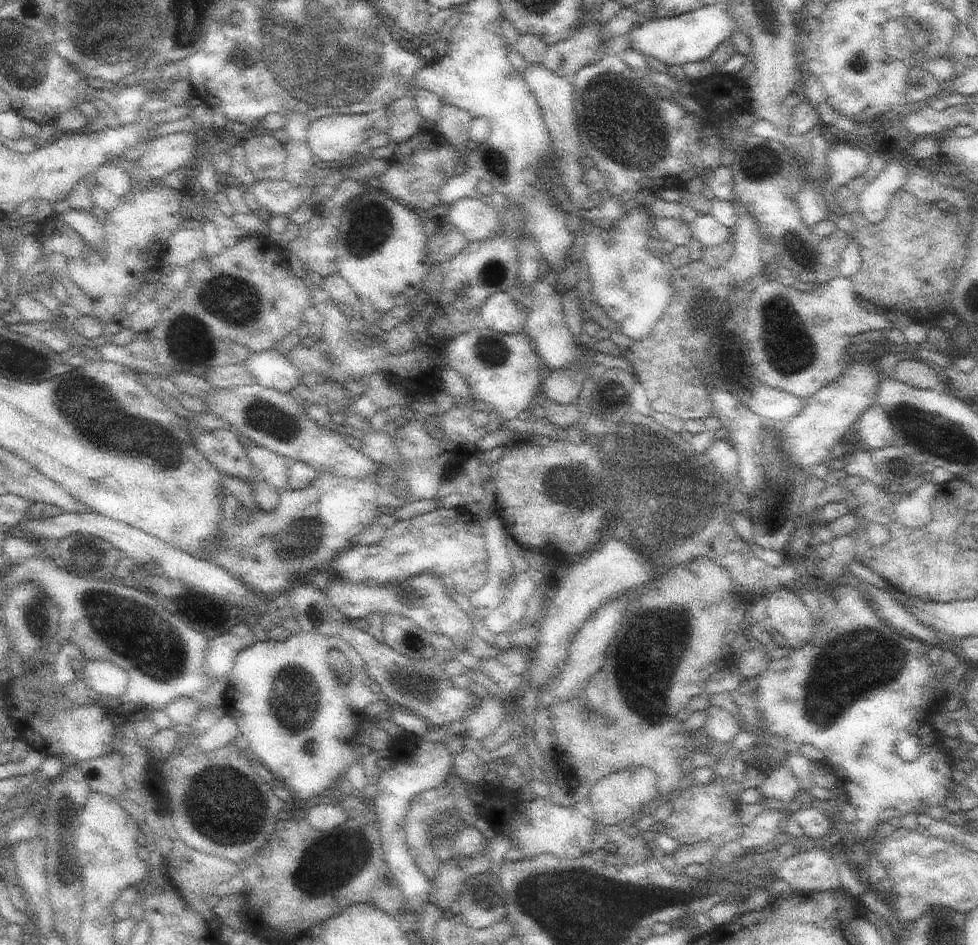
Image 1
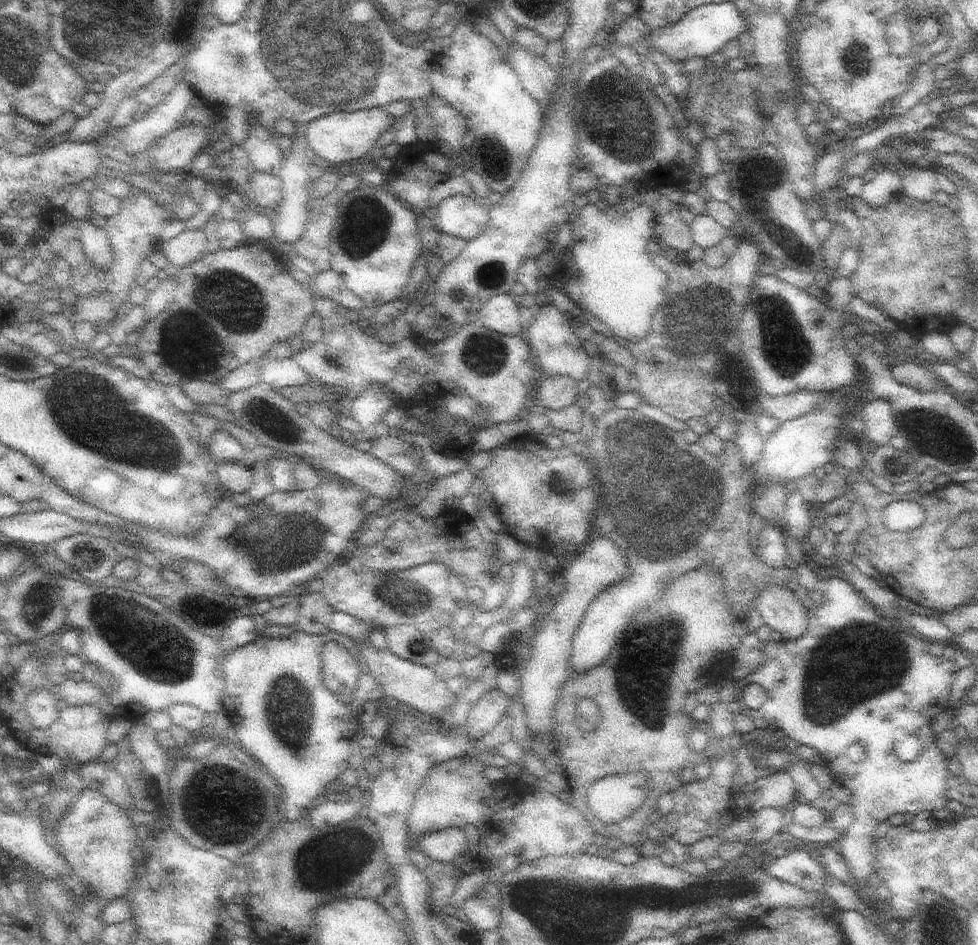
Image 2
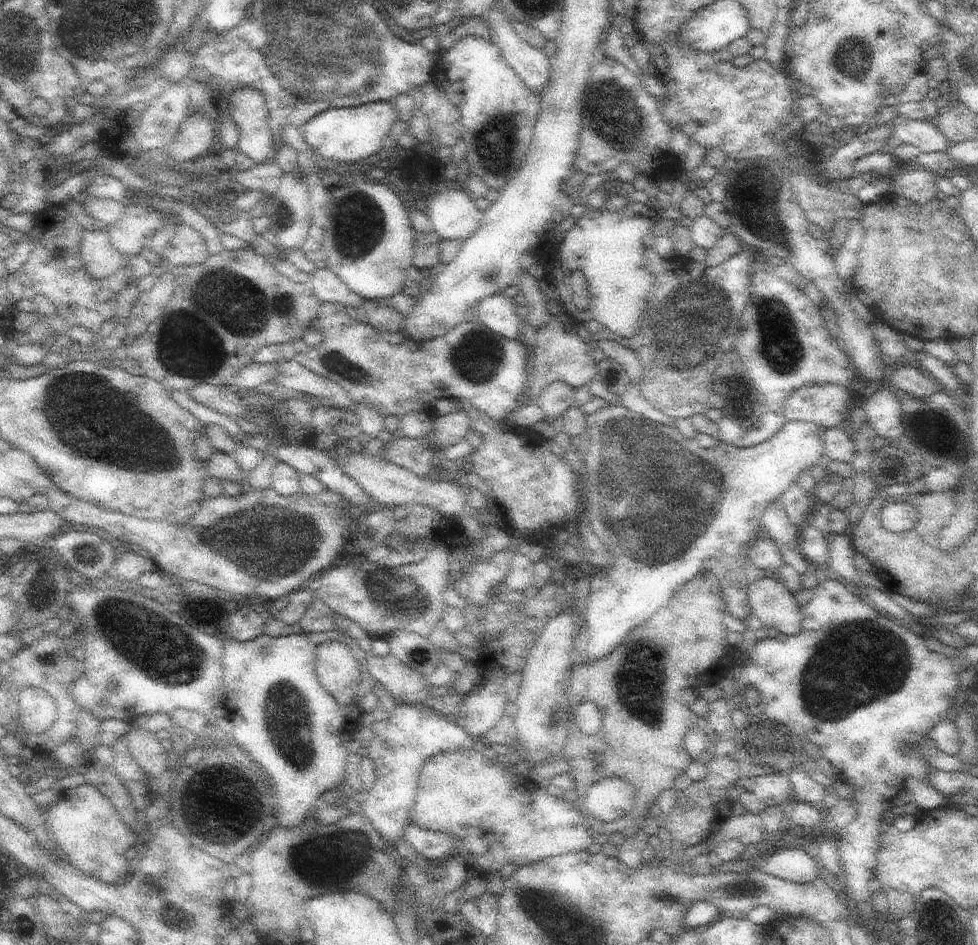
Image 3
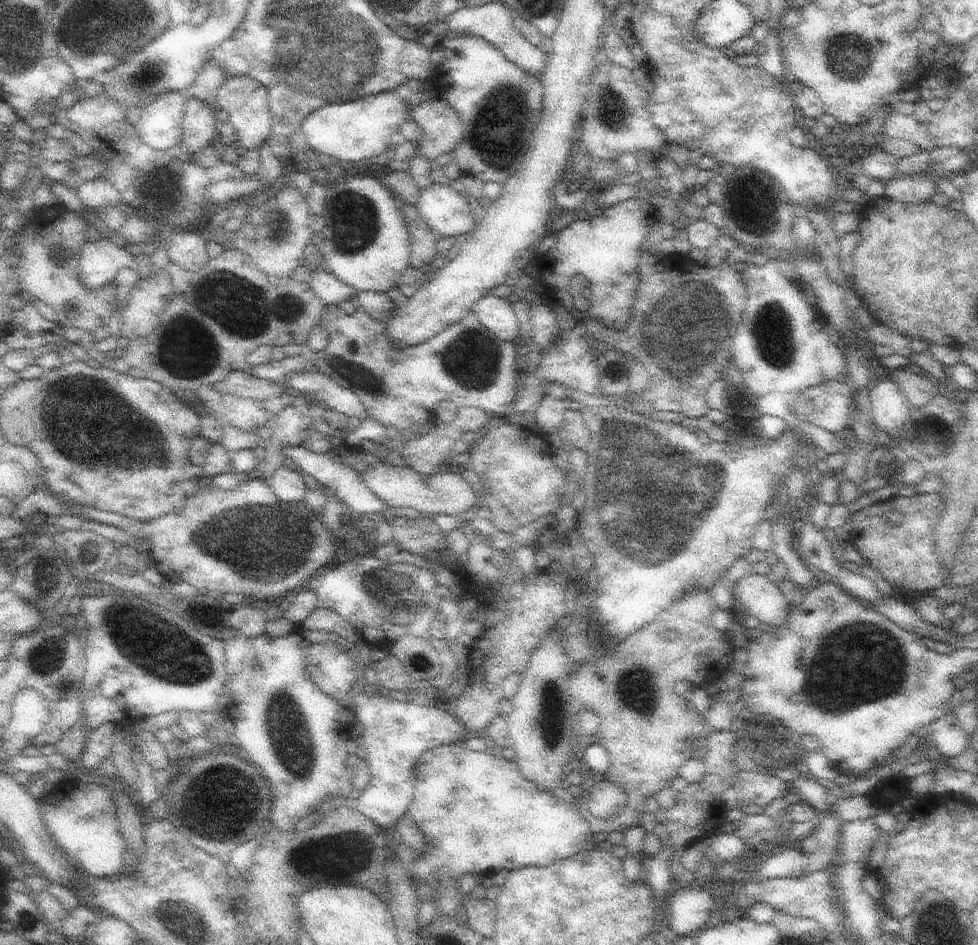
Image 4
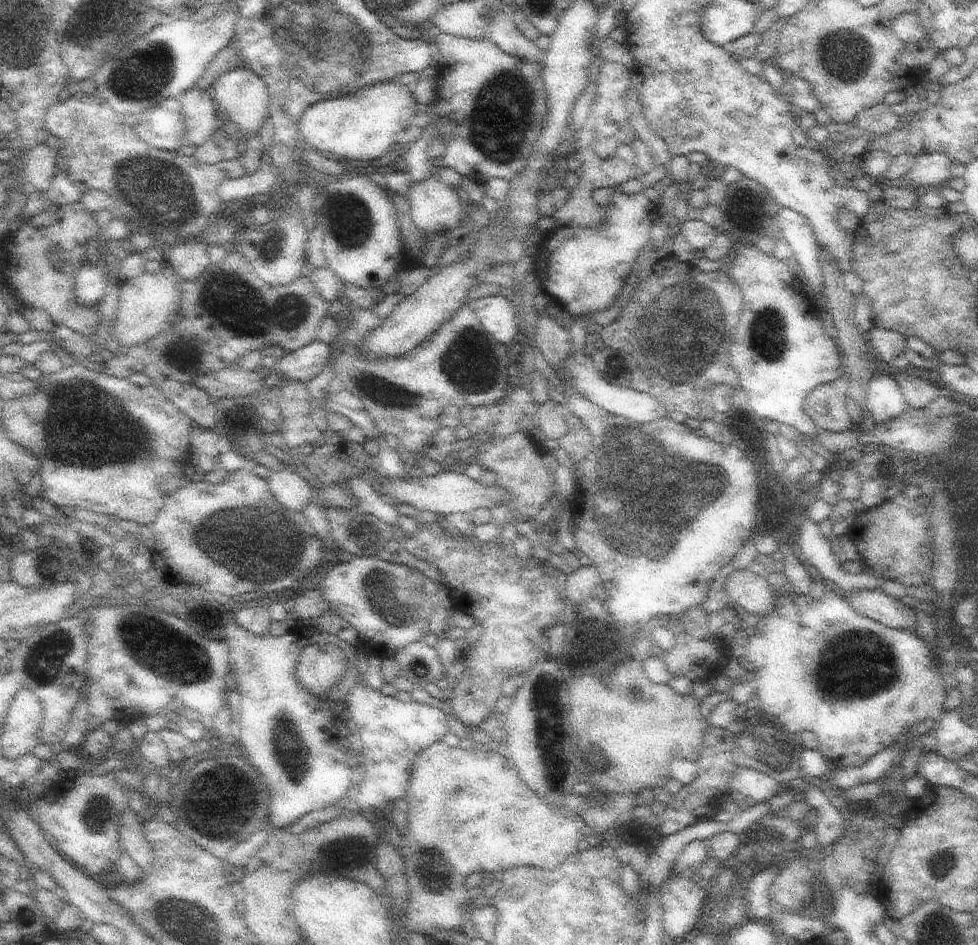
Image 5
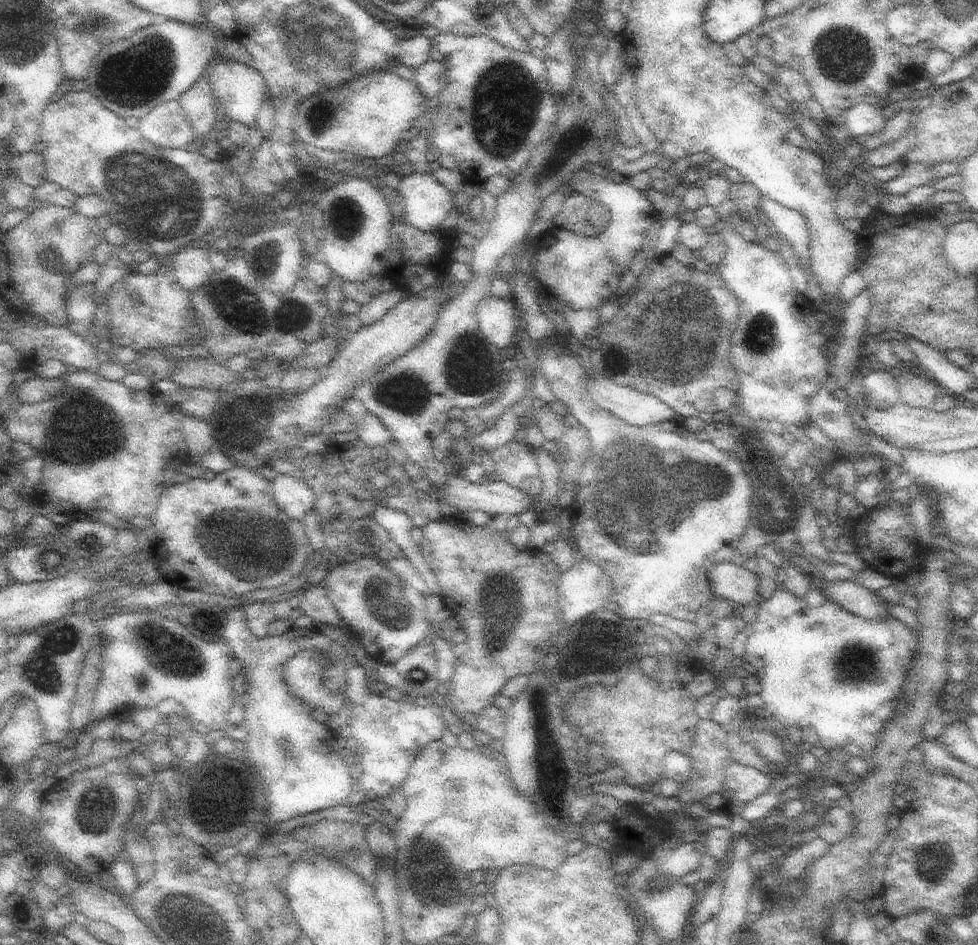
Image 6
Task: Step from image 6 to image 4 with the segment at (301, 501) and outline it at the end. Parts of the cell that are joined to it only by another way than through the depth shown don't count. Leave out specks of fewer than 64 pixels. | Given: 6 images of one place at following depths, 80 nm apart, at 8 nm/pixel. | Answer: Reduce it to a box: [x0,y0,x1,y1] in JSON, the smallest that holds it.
[270,463,306,503]

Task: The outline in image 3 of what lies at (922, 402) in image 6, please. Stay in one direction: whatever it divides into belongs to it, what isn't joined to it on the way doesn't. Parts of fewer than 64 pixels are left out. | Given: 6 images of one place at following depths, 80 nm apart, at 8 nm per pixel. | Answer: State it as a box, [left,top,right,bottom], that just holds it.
[890,362,941,399]

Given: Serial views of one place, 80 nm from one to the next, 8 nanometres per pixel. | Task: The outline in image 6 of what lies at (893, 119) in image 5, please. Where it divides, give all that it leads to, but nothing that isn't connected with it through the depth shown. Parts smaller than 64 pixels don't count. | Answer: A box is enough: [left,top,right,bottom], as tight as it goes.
[843,104,888,138]

